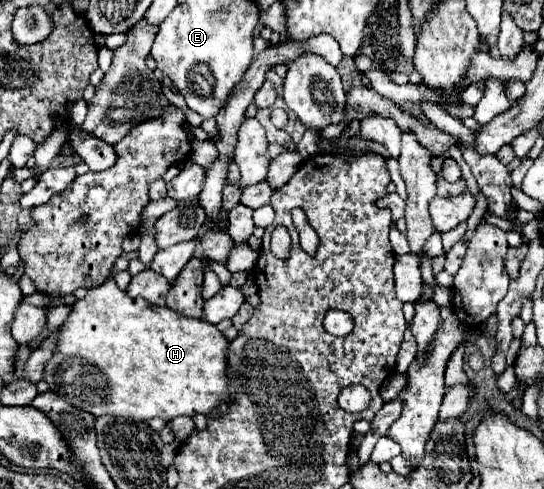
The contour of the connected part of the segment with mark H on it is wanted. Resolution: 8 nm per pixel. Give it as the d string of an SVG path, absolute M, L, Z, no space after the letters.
M108 278L108 282L88 290L82 300L74 302L68 318L58 330L56 350L46 362L44 380L60 398L94 416L110 414L134 420L162 418L170 422L176 416L208 414L230 398L226 388L226 356L228 340L214 324L184 318L144 298L130 298L116 286L114 278Z

